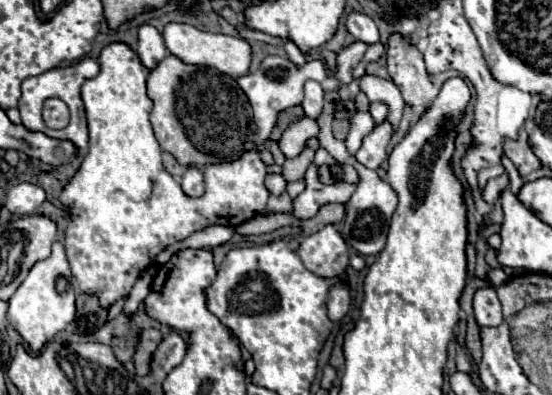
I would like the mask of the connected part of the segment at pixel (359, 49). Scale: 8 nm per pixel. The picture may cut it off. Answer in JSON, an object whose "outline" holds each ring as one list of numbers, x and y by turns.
{"outline":[[355,41,351,45,347,45,339,55,337,55,337,79,345,85,353,81,353,69,359,65,359,61,363,59,367,51,367,43,363,41]]}

